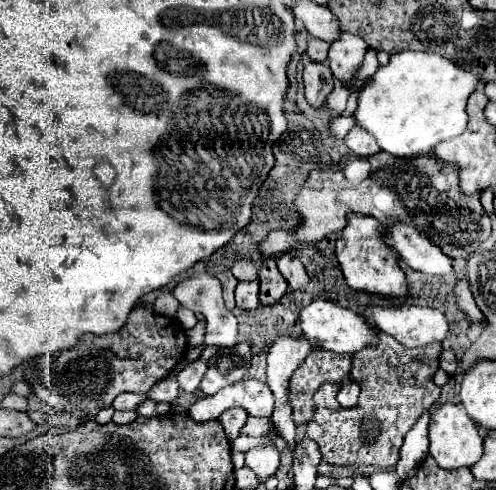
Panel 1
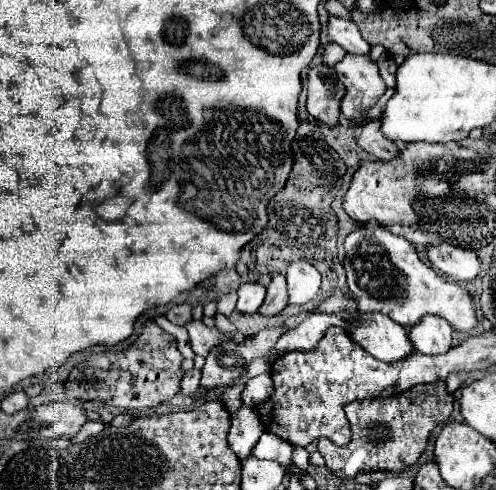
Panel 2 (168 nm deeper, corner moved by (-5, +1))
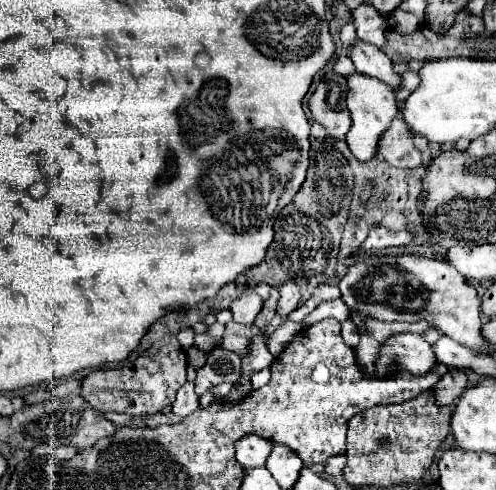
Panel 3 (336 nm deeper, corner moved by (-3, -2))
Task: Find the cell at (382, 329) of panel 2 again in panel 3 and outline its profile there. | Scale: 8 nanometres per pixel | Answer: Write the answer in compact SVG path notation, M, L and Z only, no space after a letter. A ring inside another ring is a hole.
M401 333L395 335L395 343L391 343L391 351L383 351L383 359L379 359L379 371L391 363L399 355L399 363L403 363L405 371L411 371L413 375L427 375L437 365L437 357L433 353L431 343L427 343L419 335Z

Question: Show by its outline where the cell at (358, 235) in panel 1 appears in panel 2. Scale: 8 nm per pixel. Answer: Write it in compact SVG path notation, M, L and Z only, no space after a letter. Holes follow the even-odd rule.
M361 226L345 238L347 258L343 268L347 272L347 286L359 304L361 312L381 312L387 314L401 326L415 324L425 314L437 314L449 320L455 330L467 334L475 328L475 306L469 292L441 278L433 268L429 268L415 252L415 246L401 236L389 232L389 228Z

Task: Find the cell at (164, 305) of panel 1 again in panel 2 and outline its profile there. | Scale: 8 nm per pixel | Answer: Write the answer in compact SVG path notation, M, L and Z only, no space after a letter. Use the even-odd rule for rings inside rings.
M175 304L175 306L171 306L171 310L165 316L173 324L179 324L181 326L187 320L191 320L191 304Z

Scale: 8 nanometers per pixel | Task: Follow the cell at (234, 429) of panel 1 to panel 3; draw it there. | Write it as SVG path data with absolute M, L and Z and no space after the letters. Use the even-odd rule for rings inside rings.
M247 435L237 443L237 461L245 469L265 467L265 461L271 455L271 449L273 449L271 441L261 439L257 435Z

